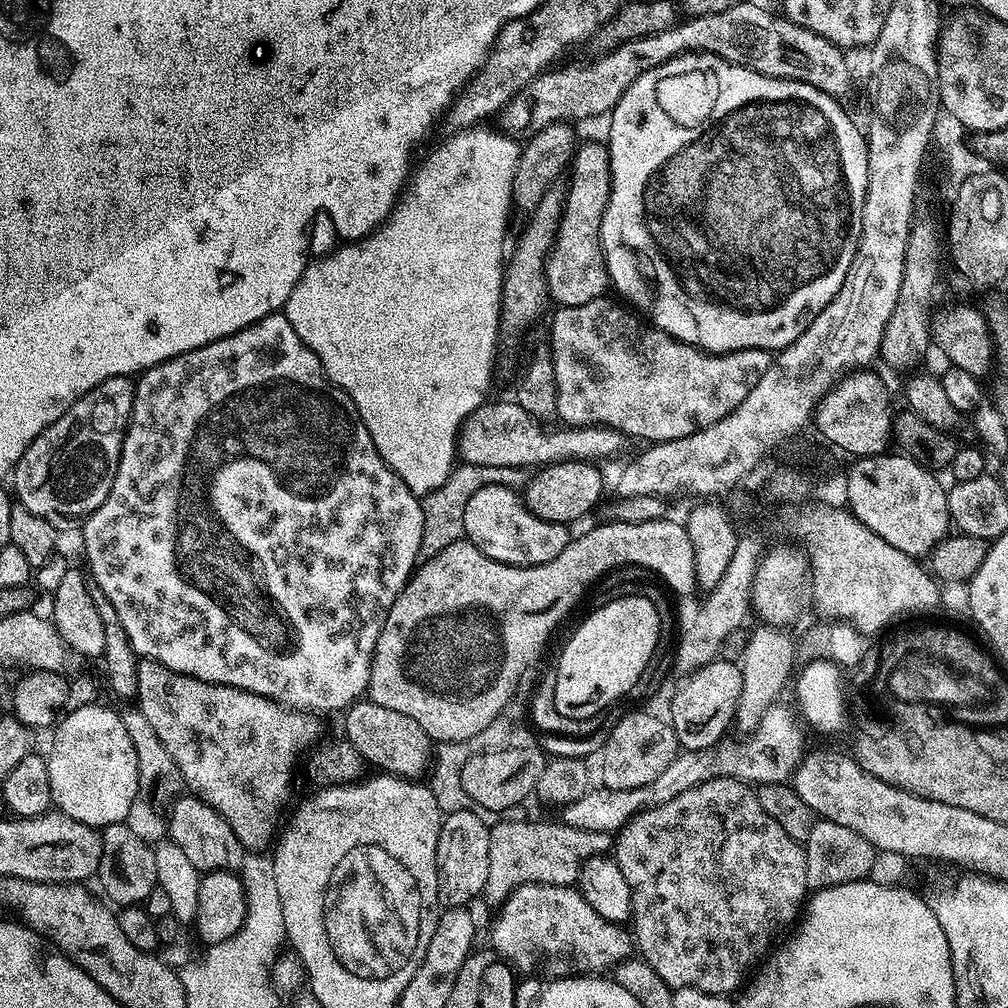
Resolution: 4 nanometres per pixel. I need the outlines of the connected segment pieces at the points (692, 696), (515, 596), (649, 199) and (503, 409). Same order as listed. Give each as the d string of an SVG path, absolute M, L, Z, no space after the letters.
M717 658L691 673L687 680L684 688L678 689L672 700L670 723L676 731L681 749L702 750L725 739L727 732L724 731L733 727L744 679L739 663L731 664Z
M670 519L600 522L585 536L569 539L566 550L562 550L558 558L541 564L503 564L486 558L486 554L467 539L454 541L413 571L394 606L390 606L372 655L367 699L386 706L386 710L398 710L398 714L414 718L434 742L462 743L473 738L503 713L516 685L521 683L523 676L520 675L539 658L556 623L579 602L580 595L612 567L637 564L657 572L673 593L688 596L697 591L694 546L690 546L688 529L683 523L675 524Z
M685 52L682 56L675 56L667 60L662 66L654 70L644 72L622 94L616 107L610 113L612 121L608 124L608 153L610 154L612 170L612 189L608 195L608 203L604 205L604 213L600 219L600 245L604 251L604 265L608 267L608 279L611 287L616 288L615 295L623 298L645 321L650 322L651 327L660 328L666 334L670 334L675 340L681 340L687 344L695 344L706 352L737 352L747 348L767 348L769 350L781 350L790 346L806 330L814 318L832 299L838 294L846 274L850 270L850 262L854 262L854 254L858 250L858 242L862 234L862 208L866 202L868 190L868 141L865 133L848 117L848 112L843 108L841 101L835 96L826 94L806 82L797 80L783 80L773 76L763 76L749 68L743 68L724 60L721 56L712 56L708 52Z
M511 399L500 400L497 404L485 402L480 407L475 408L461 422L458 435L456 437L456 450L459 459L465 464L475 465L480 470L486 468L524 468L527 464L535 466L547 466L559 464L561 460L587 460L594 462L602 456L612 455L622 444L626 442L624 433L618 429L607 427L569 427L560 426L555 430L545 430L538 424L530 414L517 402Z

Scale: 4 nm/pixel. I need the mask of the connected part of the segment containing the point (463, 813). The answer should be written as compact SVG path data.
M471 807L449 812L440 821L438 850L436 851L436 873L438 874L438 895L441 905L450 908L471 905L471 900L481 895L486 886L486 870L490 866L490 824L483 821L479 811Z

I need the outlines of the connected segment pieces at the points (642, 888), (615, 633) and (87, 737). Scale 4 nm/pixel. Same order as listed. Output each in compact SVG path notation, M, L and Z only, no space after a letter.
M719 776L710 782L702 782L693 788L682 790L682 794L678 794L676 798L670 798L668 802L662 802L656 808L637 813L615 837L614 859L616 865L622 870L622 878L626 878L626 882L632 885L630 928L634 933L634 944L639 955L673 990L693 988L715 996L728 996L743 989L753 969L769 955L770 949L773 947L772 939L788 923L791 925L801 915L802 905L810 892L806 882L804 850L805 845L801 841L790 838L790 834L786 834L786 830L782 830L782 826L778 826L778 822L774 822L774 818L770 818L770 814L766 814L766 810L762 810L762 802L758 802L756 788L753 785L725 776Z
M620 596L592 612L564 644L556 664L552 702L560 716L596 716L615 700L627 697L646 670L659 638L658 610L642 596Z
M97 702L71 709L67 713L69 716L64 716L55 725L56 737L52 740L52 753L46 756L53 805L70 818L78 818L78 822L97 830L103 830L108 824L125 823L130 804L140 792L138 754L124 725L123 715L112 708L103 708L102 705Z

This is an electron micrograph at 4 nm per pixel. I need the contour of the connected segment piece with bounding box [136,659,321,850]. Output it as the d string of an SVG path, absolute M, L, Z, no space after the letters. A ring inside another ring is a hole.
M140 660L140 665L138 666L138 694L136 698L138 703L140 703L138 704L138 710L142 714L146 714L146 722L150 722L150 726L154 726L154 731L158 734L158 738L162 738L162 746L166 746L166 751L169 752L170 758L174 758L174 762L178 762L178 766L184 775L187 791L191 795L197 796L202 802L206 802L228 823L230 830L236 835L236 840L239 842L241 849L264 850L268 843L271 845L278 829L281 827L280 815L283 814L284 807L288 804L288 795L292 792L292 775L296 772L296 759L319 738L321 717L315 712L290 708L286 704L280 704L276 700L259 696L253 692L247 692L241 688L202 682L193 676L178 674L174 670L162 666L156 660Z

